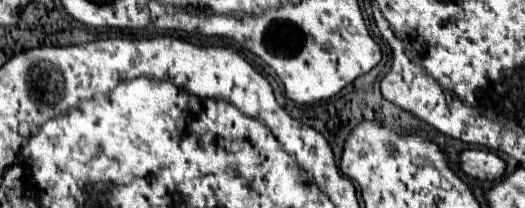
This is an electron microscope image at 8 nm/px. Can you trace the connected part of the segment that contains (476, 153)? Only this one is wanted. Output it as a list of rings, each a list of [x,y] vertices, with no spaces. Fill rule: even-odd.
[[[465,150],[461,152],[461,168],[465,174],[477,180],[497,180],[505,174],[505,160],[489,150]]]

